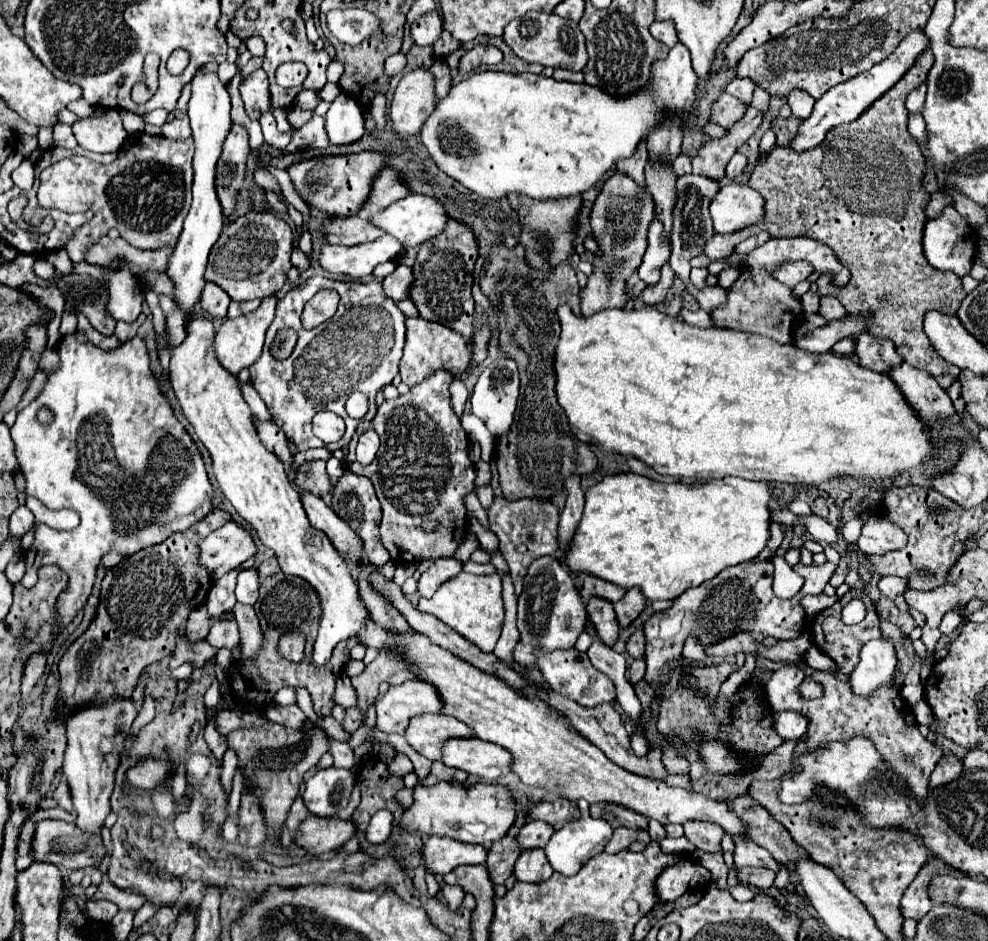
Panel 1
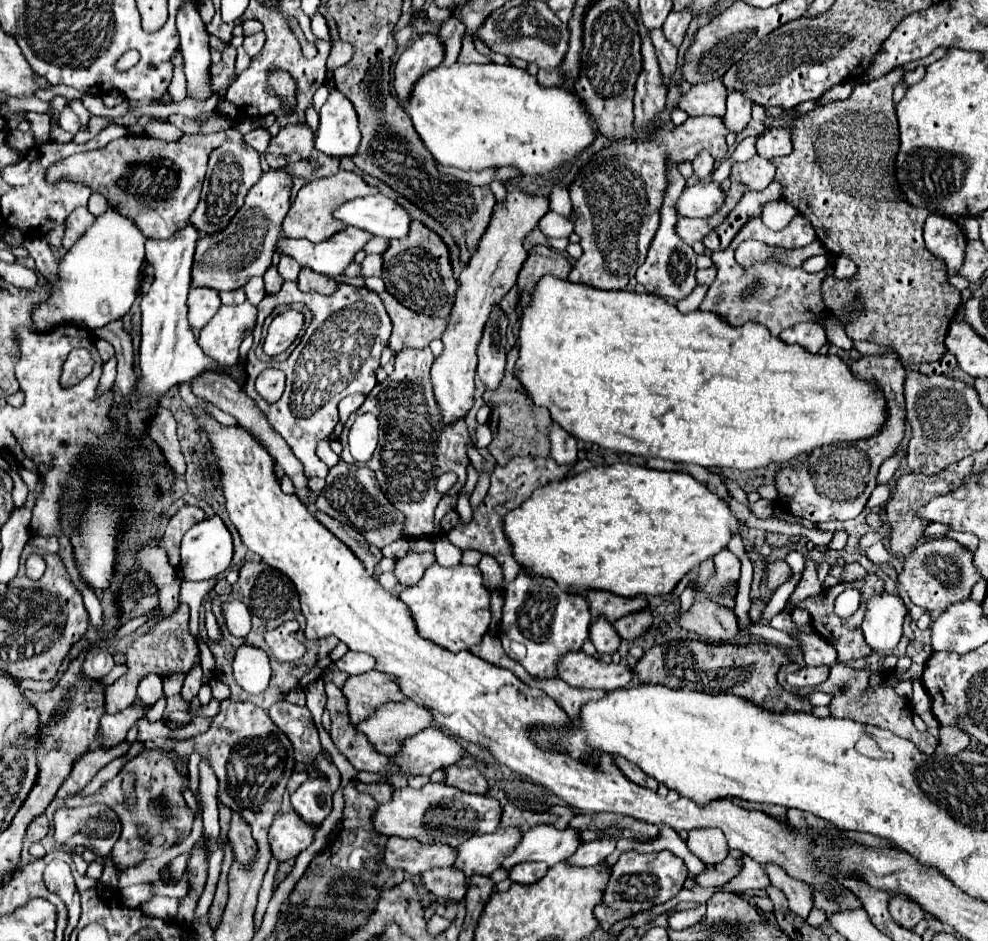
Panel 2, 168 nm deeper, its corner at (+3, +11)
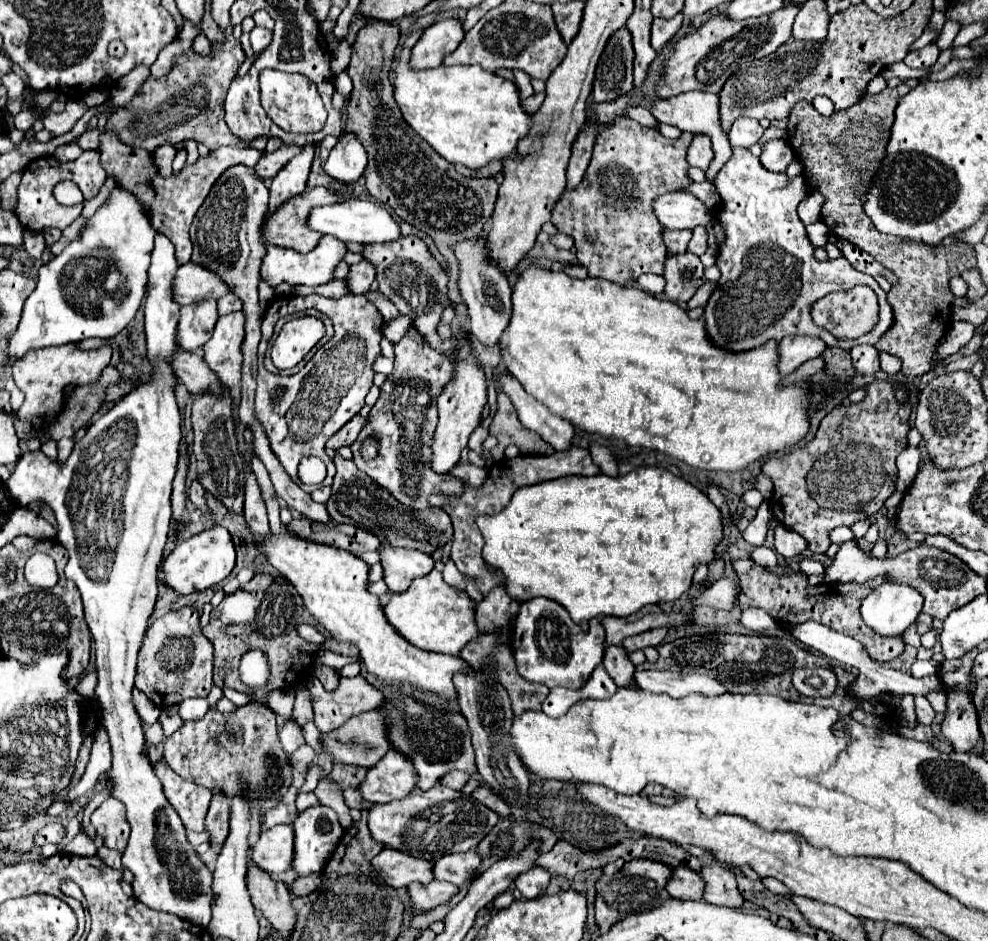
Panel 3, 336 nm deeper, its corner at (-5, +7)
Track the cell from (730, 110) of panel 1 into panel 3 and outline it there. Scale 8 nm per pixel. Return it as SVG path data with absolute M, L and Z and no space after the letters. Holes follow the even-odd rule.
M685 92L685 94L677 94L673 98L655 100L651 104L649 112L655 116L655 120L659 124L677 126L681 132L701 132L701 134L709 134L711 136L715 156L713 156L711 166L707 166L707 170L705 170L705 180L713 182L713 178L717 176L717 172L721 170L721 166L725 166L725 162L731 156L731 144L727 140L727 134L721 130L721 122L719 122L719 98L717 98L717 94L709 94L709 92Z

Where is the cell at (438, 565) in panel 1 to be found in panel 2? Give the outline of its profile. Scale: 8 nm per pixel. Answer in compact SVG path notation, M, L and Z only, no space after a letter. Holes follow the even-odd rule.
M407 552L405 558L397 560L395 576L399 578L401 584L405 586L415 586L421 580L421 574L435 562L433 552Z

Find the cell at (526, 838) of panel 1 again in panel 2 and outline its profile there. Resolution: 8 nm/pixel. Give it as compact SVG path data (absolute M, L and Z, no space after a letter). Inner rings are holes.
M515 826L499 828L493 834L481 834L469 838L469 842L459 844L455 866L467 876L471 874L491 874L501 868L501 862L513 852L513 846L521 842L521 832Z

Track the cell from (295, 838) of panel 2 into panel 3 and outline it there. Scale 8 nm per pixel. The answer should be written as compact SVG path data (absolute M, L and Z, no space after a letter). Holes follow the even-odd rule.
M287 824L273 826L261 832L259 840L251 846L251 862L269 874L289 870L291 860L293 860L293 828Z

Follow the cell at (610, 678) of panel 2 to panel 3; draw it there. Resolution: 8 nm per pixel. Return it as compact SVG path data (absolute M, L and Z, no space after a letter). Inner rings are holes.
M647 670L635 672L635 684L641 690L649 692L667 692L671 698L681 698L687 694L703 694L703 696L721 696L725 694L725 686L711 676L701 674L677 674L671 670Z

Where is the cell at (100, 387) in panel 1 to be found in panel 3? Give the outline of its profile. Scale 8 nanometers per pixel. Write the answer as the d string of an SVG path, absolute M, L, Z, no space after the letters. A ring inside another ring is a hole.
M65 344L65 346L49 346L49 348L41 348L41 350L31 350L25 358L21 358L19 362L15 362L13 366L13 378L15 384L23 390L25 394L25 402L23 406L17 410L19 420L27 420L31 424L51 424L55 420L55 416L61 412L63 406L63 388L73 382L73 384L89 384L93 380L99 378L101 370L109 364L109 356L107 356L107 346L99 348L99 350L79 350L75 344Z

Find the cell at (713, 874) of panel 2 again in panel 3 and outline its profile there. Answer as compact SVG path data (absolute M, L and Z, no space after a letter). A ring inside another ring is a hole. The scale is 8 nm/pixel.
M677 866L671 868L671 878L667 882L667 890L673 898L681 898L681 900L703 900L703 886L705 882L701 880L701 876L689 868Z

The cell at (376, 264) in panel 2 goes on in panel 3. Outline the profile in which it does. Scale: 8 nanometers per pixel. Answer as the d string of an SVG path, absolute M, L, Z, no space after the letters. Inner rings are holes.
M361 260L359 264L349 266L349 274L345 278L351 294L369 292L373 286L373 280L375 280L375 270L373 270L373 264L369 264L367 260Z

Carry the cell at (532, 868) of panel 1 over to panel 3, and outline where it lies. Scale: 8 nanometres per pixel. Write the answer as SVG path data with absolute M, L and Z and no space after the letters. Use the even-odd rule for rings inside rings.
M529 868L525 872L521 872L521 876L515 878L515 888L523 894L523 898L533 900L537 898L549 884L549 872L545 868Z

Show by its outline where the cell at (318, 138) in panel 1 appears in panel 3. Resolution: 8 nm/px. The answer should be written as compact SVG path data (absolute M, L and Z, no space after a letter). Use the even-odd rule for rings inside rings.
M281 146L277 152L269 154L265 152L263 158L257 162L255 166L255 172L259 178L267 180L267 178L273 178L277 174L277 170L281 170L297 152L301 152L299 146Z

